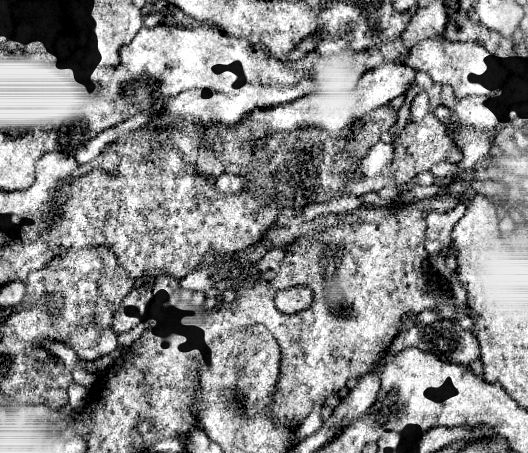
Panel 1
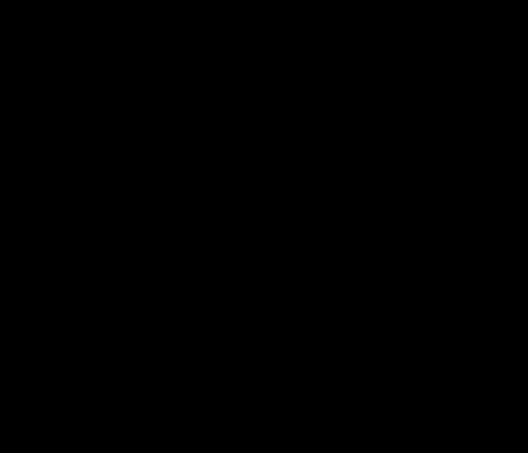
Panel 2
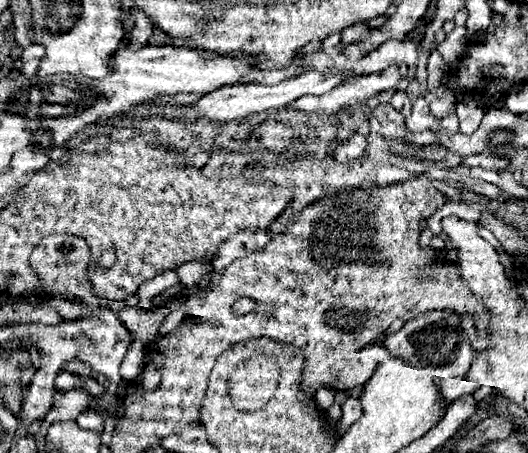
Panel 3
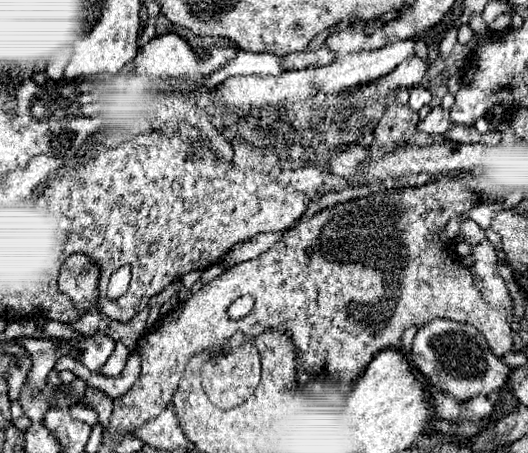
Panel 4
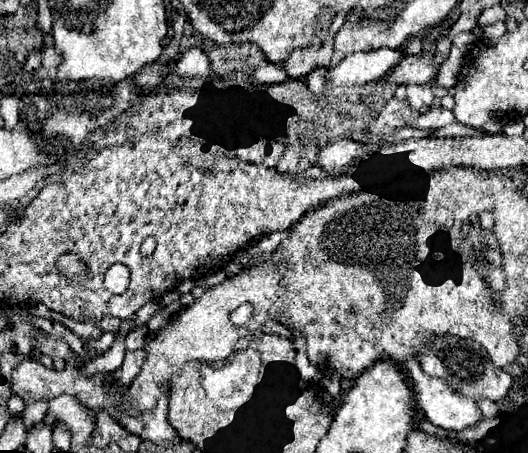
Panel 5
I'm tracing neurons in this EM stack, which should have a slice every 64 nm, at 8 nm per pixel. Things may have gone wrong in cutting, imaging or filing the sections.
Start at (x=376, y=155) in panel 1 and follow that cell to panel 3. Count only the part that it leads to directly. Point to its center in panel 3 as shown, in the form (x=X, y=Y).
(x=352, y=149)

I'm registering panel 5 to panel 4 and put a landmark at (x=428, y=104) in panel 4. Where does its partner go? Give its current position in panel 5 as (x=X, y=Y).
(x=430, y=103)

